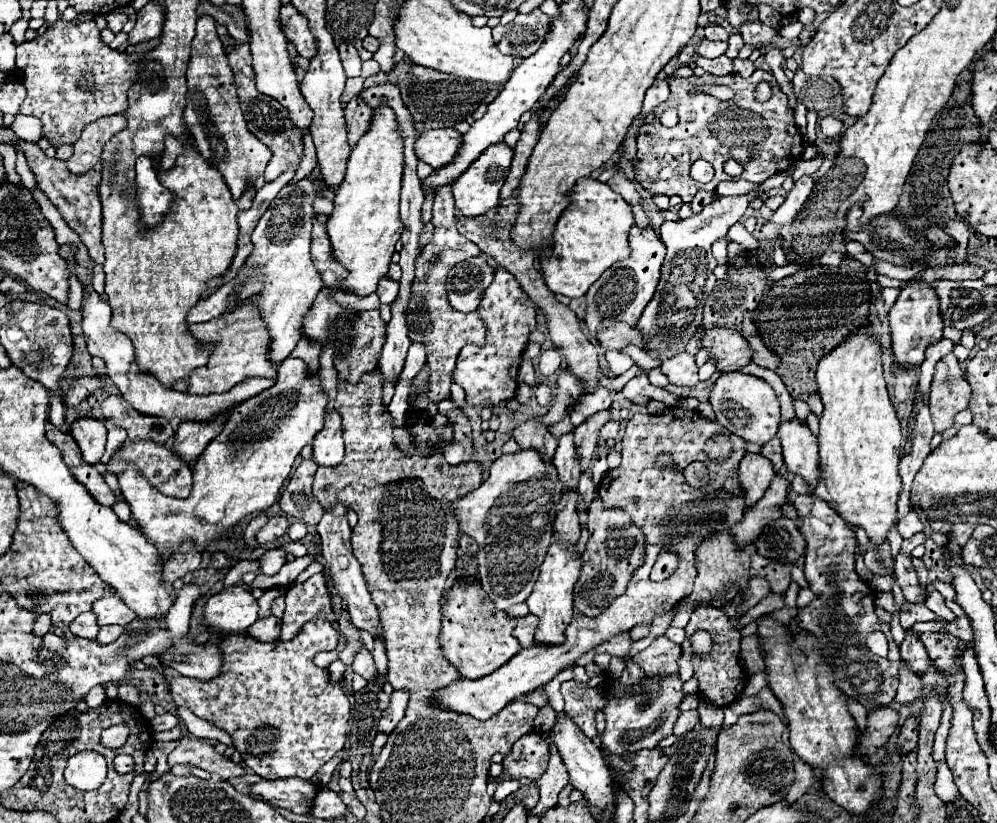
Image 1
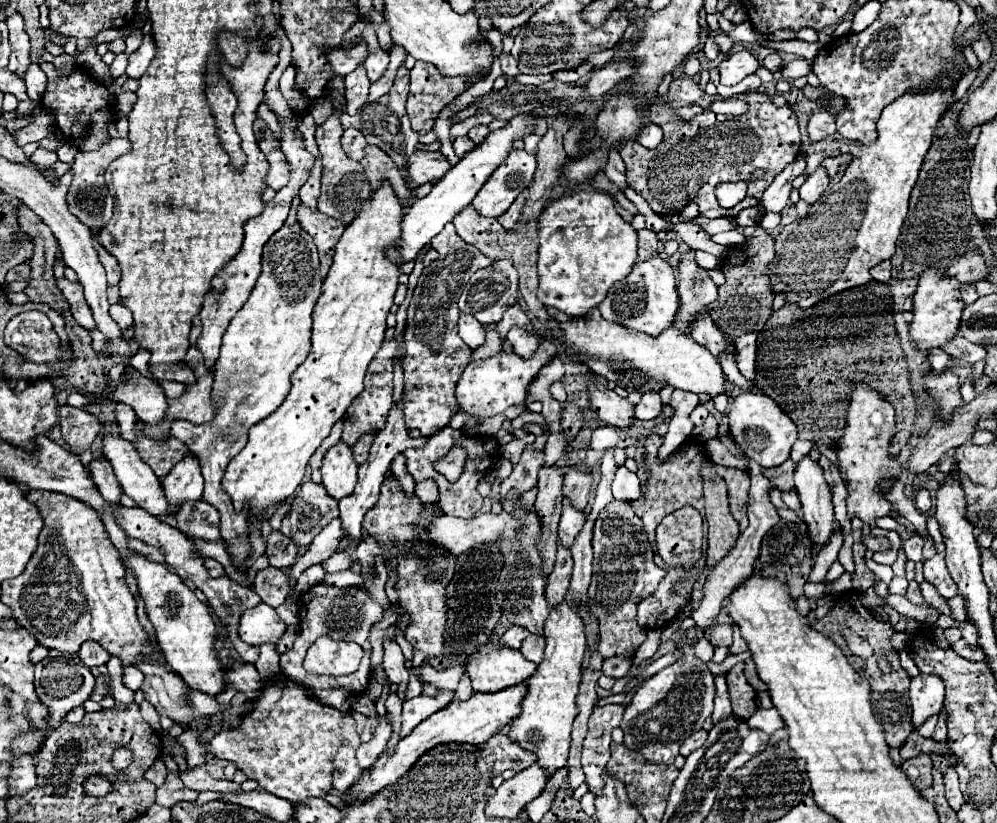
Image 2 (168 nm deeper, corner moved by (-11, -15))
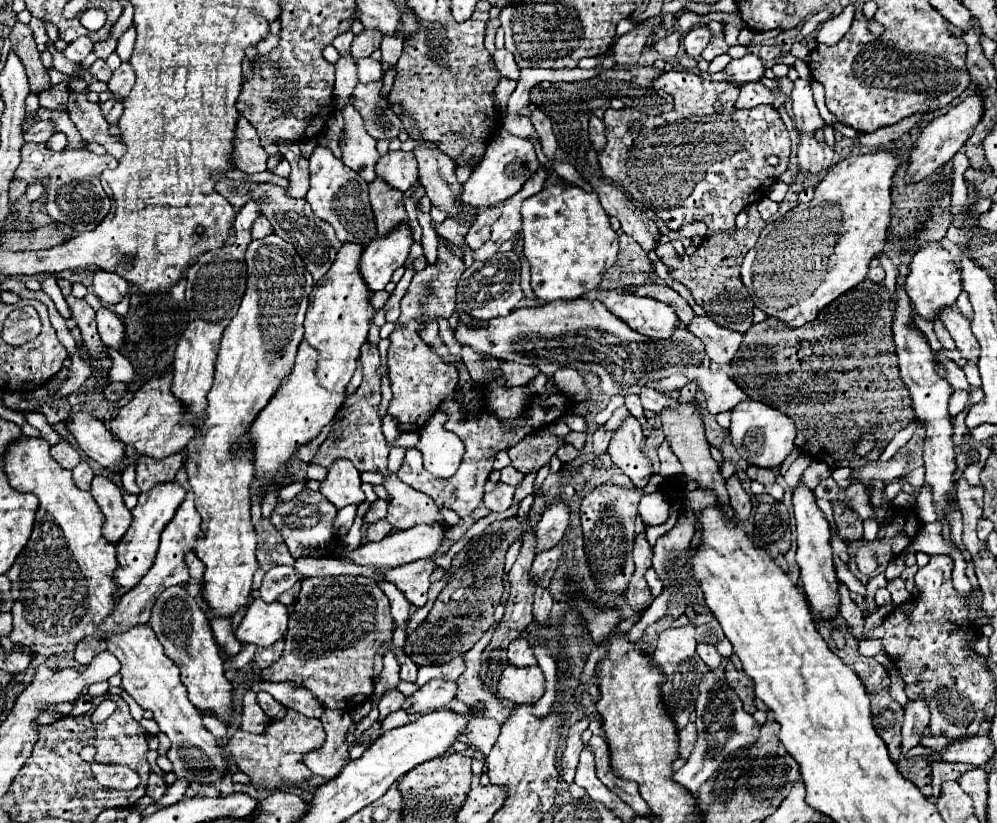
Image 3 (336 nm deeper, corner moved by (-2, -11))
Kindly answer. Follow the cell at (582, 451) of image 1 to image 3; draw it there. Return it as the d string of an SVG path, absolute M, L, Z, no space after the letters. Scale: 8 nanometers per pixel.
M555 502L549 506L549 510L541 516L537 528L535 528L535 554L553 548L561 538L565 528L569 526L569 506L565 502Z

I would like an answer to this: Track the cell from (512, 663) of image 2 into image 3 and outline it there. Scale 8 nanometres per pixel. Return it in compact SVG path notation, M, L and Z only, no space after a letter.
M507 666L501 674L497 696L511 704L535 704L545 692L545 676L539 666Z

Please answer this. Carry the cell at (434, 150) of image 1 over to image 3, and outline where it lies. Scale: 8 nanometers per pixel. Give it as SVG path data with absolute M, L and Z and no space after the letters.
M387 152L385 156L381 156L377 160L375 166L377 178L385 180L391 188L405 192L407 188L411 188L417 180L417 160L411 152Z

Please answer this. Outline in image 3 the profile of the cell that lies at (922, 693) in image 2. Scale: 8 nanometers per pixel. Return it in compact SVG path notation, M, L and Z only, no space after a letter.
M923 698L911 700L905 708L905 720L903 720L903 744L901 750L907 754L911 748L915 748L923 736L923 730L929 726L929 708Z

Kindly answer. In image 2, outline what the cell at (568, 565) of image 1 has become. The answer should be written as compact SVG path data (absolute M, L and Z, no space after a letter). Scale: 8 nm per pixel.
M564 600L564 604L550 608L548 620L544 622L544 638L546 638L546 656L538 664L538 670L534 672L534 676L530 676L530 680L528 680L528 694L522 700L524 708L522 708L520 716L516 716L512 720L510 736L522 748L532 750L538 756L538 764L542 768L546 768L548 774L554 774L554 770L566 766L568 748L570 748L570 730L572 730L572 722L578 714L574 698L578 694L578 684L580 684L580 666L582 666L584 652L586 652L586 636L584 636L584 622L576 612L576 604L568 604L568 600Z

